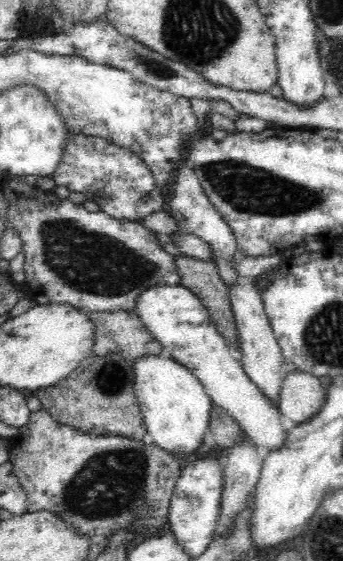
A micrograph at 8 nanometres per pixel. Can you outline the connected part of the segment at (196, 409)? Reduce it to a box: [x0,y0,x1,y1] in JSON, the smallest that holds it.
[132,354,212,458]

